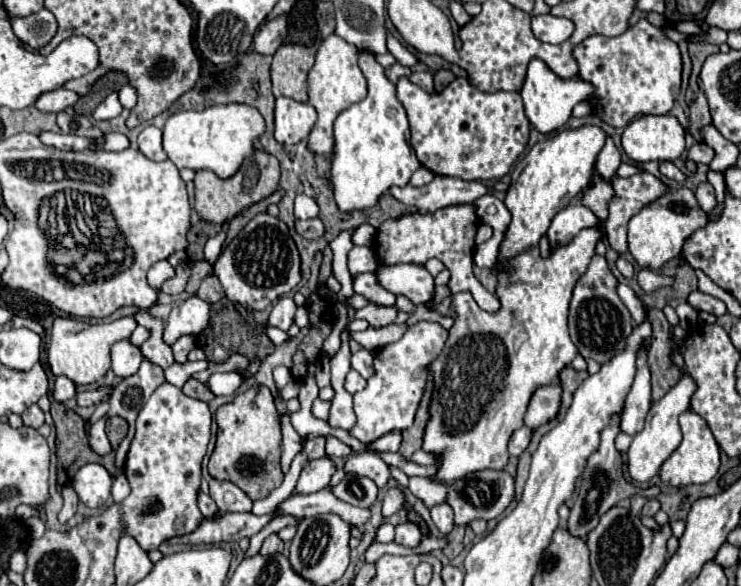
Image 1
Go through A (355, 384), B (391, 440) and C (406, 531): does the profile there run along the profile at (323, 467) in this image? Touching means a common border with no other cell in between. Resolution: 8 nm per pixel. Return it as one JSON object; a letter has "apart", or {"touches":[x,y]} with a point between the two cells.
{"A":"apart","B":"apart","C":"apart"}

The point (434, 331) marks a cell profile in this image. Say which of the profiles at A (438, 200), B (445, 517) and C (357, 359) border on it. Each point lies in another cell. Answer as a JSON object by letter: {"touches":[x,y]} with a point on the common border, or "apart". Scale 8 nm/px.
{"A":"apart","B":"apart","C":{"touches":[372,366]}}

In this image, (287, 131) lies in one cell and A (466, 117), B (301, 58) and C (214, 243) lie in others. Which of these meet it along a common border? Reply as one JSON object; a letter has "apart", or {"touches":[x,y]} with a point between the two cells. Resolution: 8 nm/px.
{"A":"apart","B":{"touches":[296,100]},"C":"apart"}

